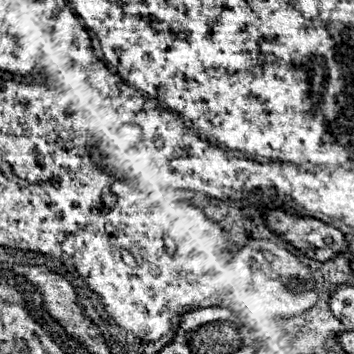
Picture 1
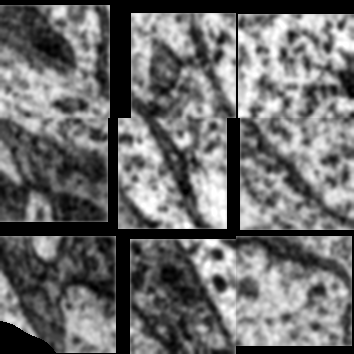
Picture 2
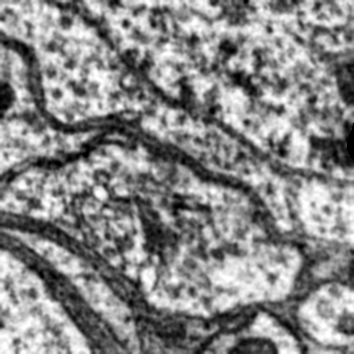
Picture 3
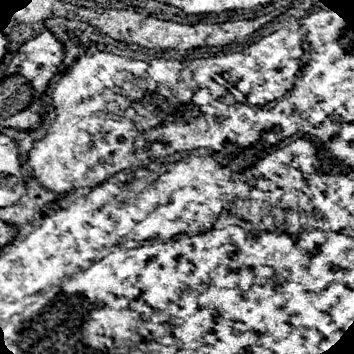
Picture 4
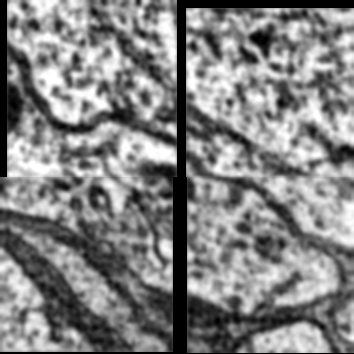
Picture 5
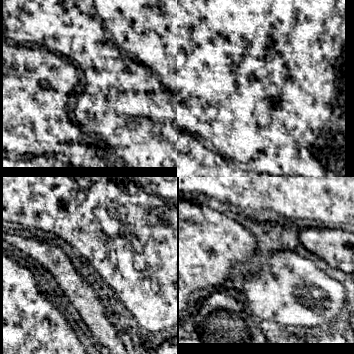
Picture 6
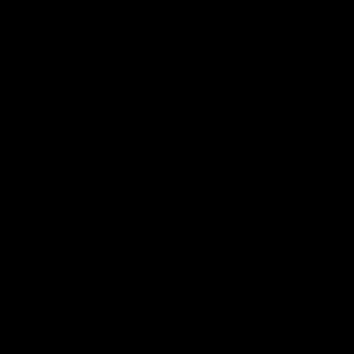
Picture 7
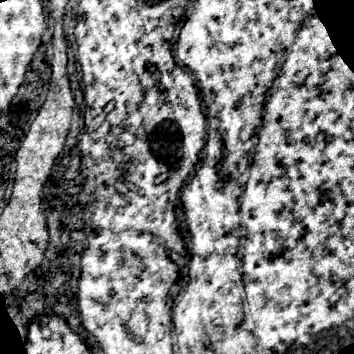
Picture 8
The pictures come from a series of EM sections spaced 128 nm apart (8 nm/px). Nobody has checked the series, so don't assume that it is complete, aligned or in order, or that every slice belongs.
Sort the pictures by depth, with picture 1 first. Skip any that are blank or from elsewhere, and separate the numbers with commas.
1, 6, 4, 3, 5, 8, 2

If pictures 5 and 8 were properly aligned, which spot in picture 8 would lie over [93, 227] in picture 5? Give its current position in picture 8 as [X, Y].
[95, 127]

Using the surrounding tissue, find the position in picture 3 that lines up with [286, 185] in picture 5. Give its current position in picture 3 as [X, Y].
[276, 186]

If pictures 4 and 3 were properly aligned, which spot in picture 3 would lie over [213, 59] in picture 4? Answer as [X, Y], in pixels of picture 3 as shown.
[70, 238]

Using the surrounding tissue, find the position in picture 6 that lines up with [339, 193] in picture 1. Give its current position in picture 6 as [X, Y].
[342, 199]

